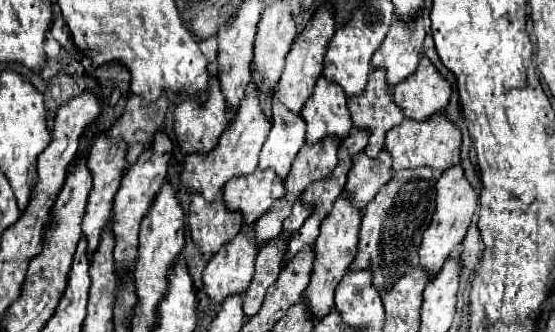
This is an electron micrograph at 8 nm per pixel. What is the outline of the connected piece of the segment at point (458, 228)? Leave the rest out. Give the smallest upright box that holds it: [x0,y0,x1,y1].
[419,165,477,275]

